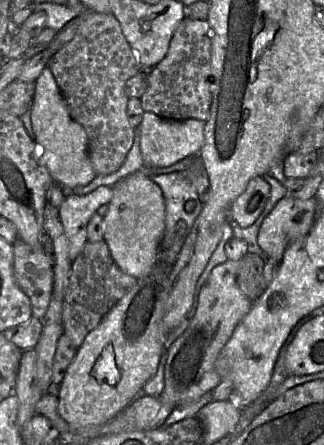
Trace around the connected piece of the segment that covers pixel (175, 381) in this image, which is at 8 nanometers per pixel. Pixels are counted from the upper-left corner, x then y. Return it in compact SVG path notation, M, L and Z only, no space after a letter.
M227 260L211 271L200 290L194 317L181 336L167 348L165 386L160 394L163 402L176 406L194 402L204 394L211 394L221 383L222 378L215 369L215 362L252 305L252 301L237 283L239 267L240 260Z

